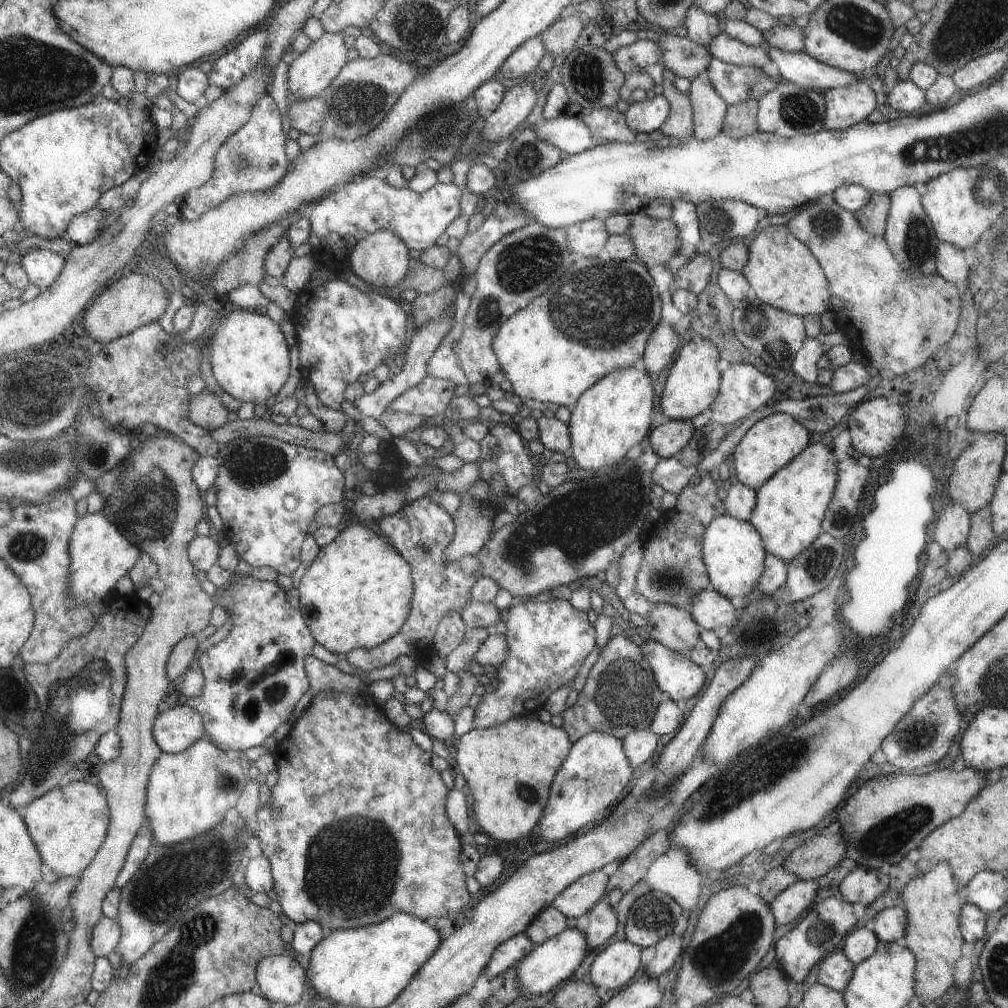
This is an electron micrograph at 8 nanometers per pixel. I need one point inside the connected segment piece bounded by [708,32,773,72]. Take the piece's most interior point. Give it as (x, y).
(723, 47)

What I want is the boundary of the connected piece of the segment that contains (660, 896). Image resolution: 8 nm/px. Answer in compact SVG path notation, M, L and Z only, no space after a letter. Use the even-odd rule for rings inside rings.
M650 891L637 898L628 912L625 925L626 940L640 948L658 944L670 932L678 930L680 914L683 914L682 908L671 896L662 892Z

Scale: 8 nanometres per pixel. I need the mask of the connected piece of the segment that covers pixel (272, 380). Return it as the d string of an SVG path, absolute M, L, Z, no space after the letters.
M238 309L221 317L209 341L210 360L217 383L243 400L260 405L278 396L292 374L292 348L284 336L284 330L267 314L250 309Z

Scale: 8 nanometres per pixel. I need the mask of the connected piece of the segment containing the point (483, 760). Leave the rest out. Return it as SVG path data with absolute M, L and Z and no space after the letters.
M529 715L518 716L516 718L506 720L505 723L496 724L488 728L473 728L465 735L460 736L458 740L458 753L457 758L457 770L460 770L466 779L466 789L469 794L472 794L474 798L474 805L472 816L476 817L477 826L480 831L488 834L489 838L496 838L496 840L518 840L526 834L530 834L538 824L538 820L542 818L542 812L544 812L544 806L548 802L548 796L550 796L550 784L552 784L553 778L556 776L560 765L564 762L566 756L572 748L572 743L567 732L564 732L560 727L555 727L551 723L544 723L540 720L532 720Z

